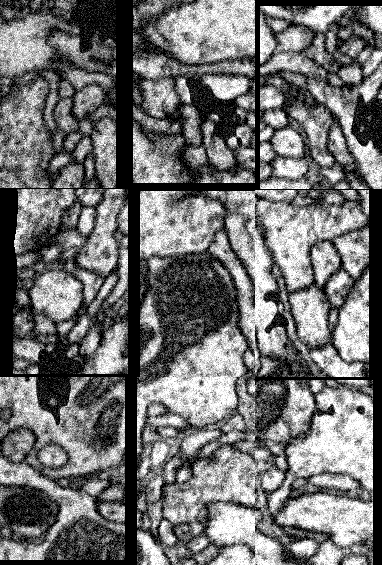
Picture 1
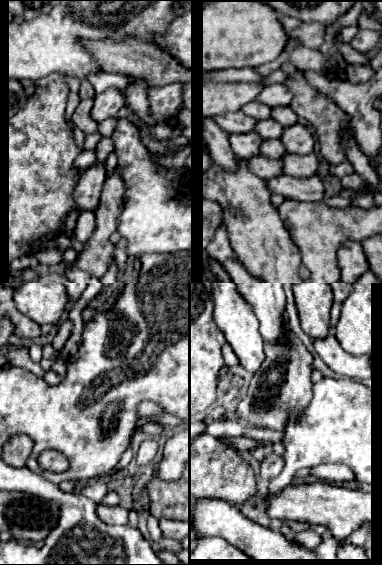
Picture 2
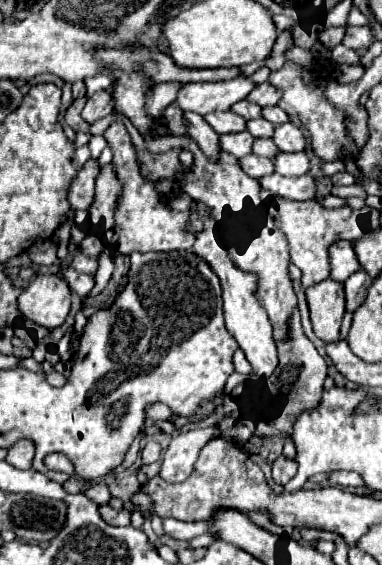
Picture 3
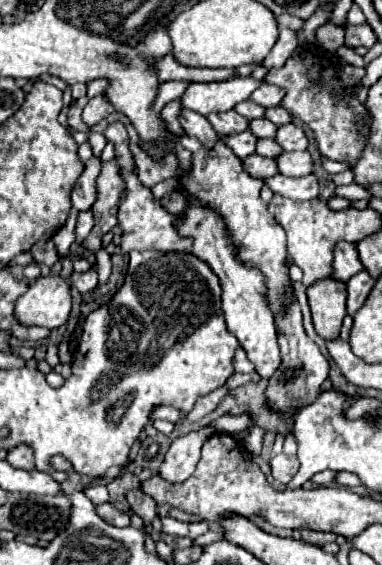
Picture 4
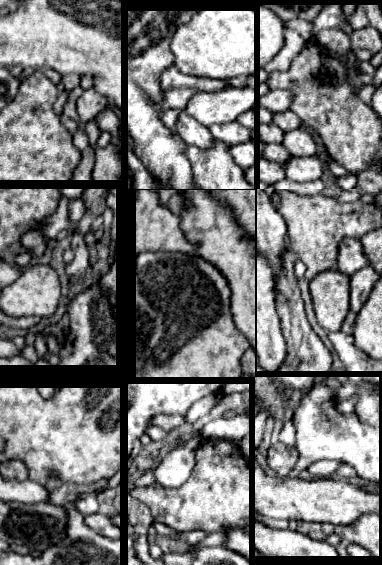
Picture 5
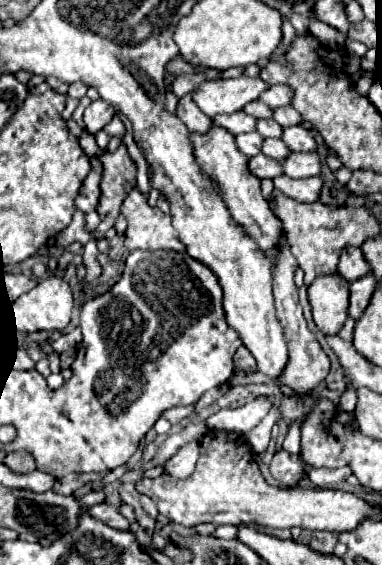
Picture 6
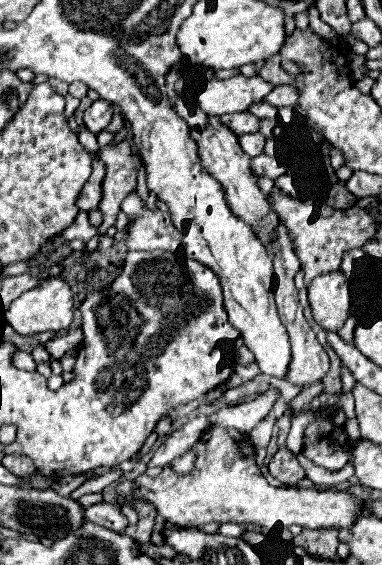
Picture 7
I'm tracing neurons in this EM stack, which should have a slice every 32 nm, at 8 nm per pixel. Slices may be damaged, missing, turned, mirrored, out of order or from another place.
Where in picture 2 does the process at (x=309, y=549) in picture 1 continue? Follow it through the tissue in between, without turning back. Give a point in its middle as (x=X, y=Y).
(x=307, y=538)

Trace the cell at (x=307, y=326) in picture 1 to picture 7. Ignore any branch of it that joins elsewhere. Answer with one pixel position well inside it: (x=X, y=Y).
(x=330, y=295)

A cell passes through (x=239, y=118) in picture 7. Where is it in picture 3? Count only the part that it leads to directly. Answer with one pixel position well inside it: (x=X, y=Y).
(x=224, y=123)

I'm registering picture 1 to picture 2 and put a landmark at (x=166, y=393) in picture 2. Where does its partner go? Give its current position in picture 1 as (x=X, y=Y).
(x=179, y=394)

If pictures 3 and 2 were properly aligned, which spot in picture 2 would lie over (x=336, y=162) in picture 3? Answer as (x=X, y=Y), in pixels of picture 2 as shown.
(x=348, y=164)

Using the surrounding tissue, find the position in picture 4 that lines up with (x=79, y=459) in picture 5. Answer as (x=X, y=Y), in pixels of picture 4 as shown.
(x=87, y=449)

